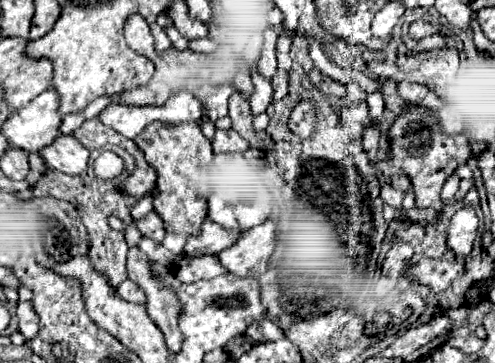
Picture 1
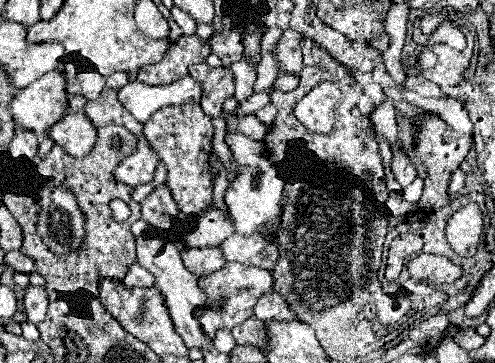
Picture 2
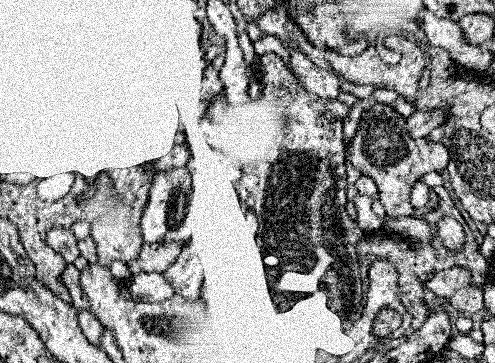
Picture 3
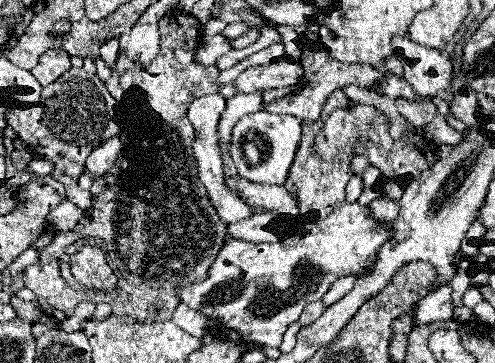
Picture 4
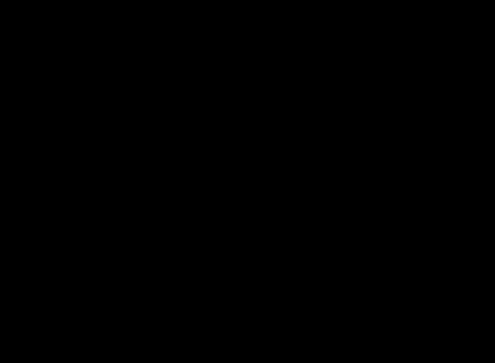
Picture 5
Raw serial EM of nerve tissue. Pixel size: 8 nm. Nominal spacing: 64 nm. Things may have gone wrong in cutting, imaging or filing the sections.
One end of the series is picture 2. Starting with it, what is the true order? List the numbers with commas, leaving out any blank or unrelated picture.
2, 1, 3, 4

